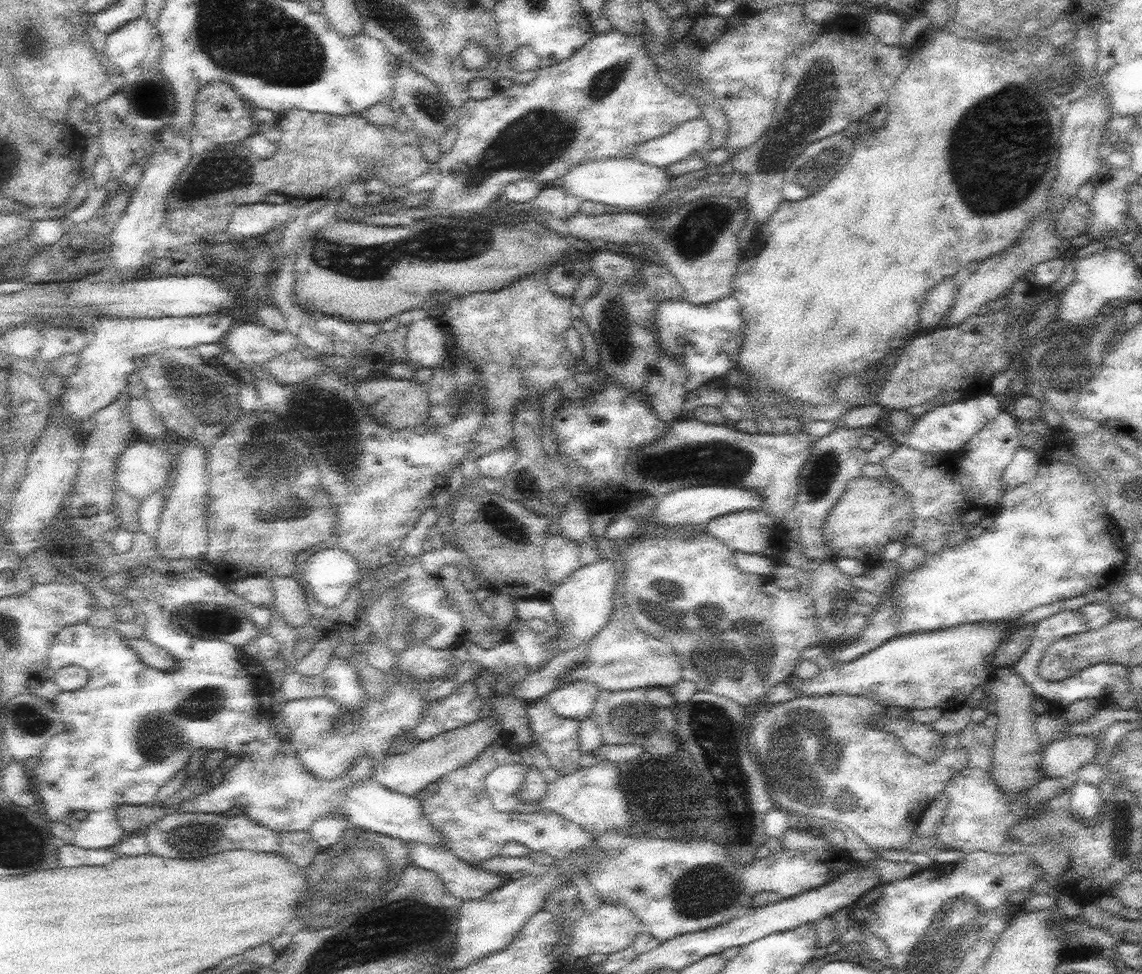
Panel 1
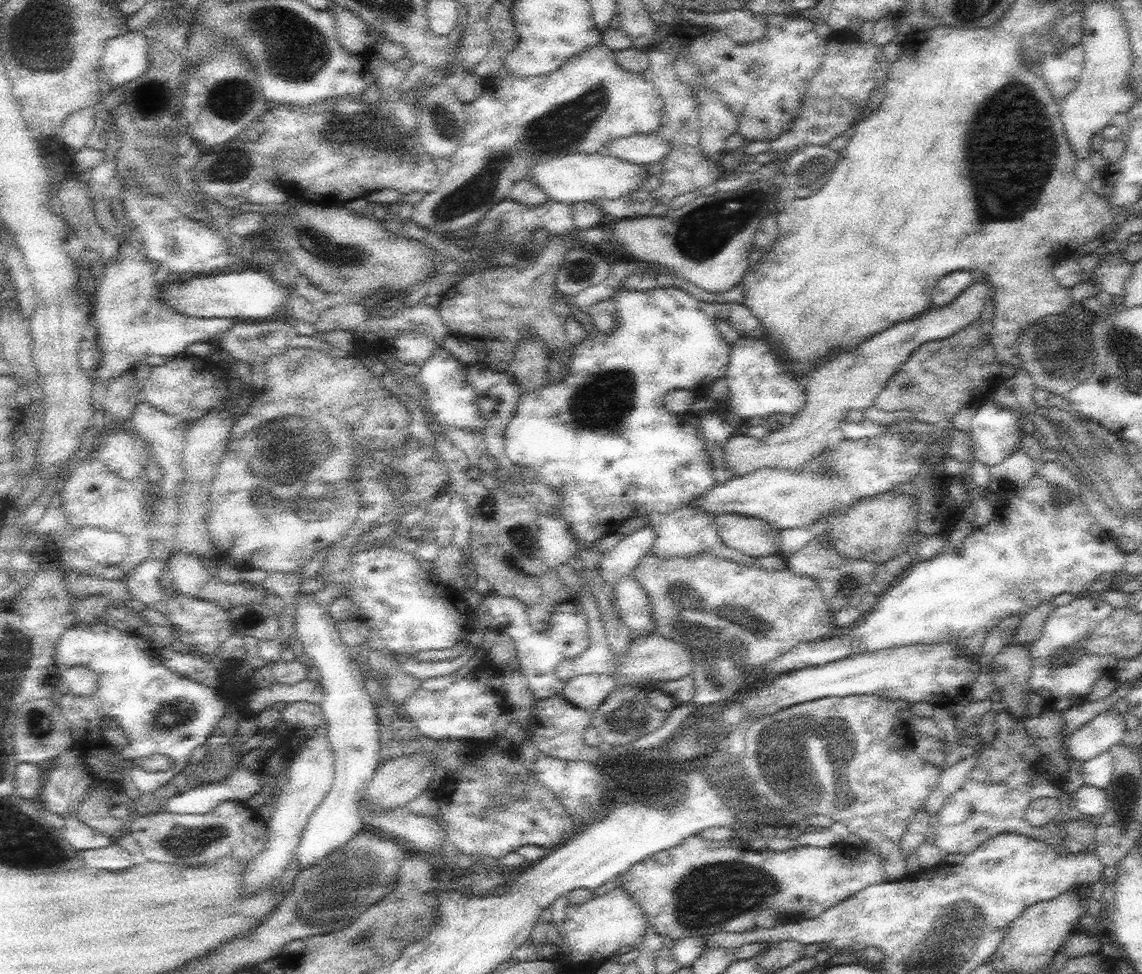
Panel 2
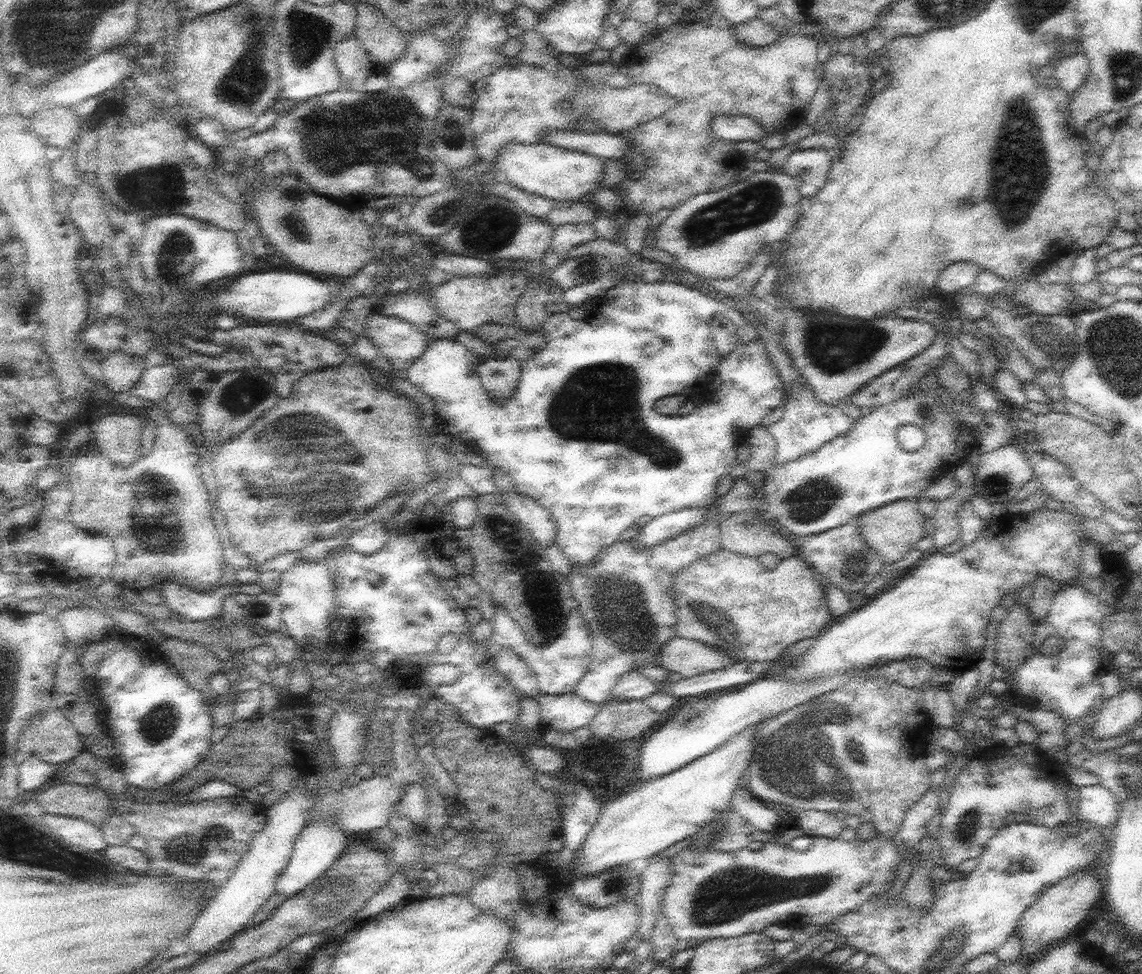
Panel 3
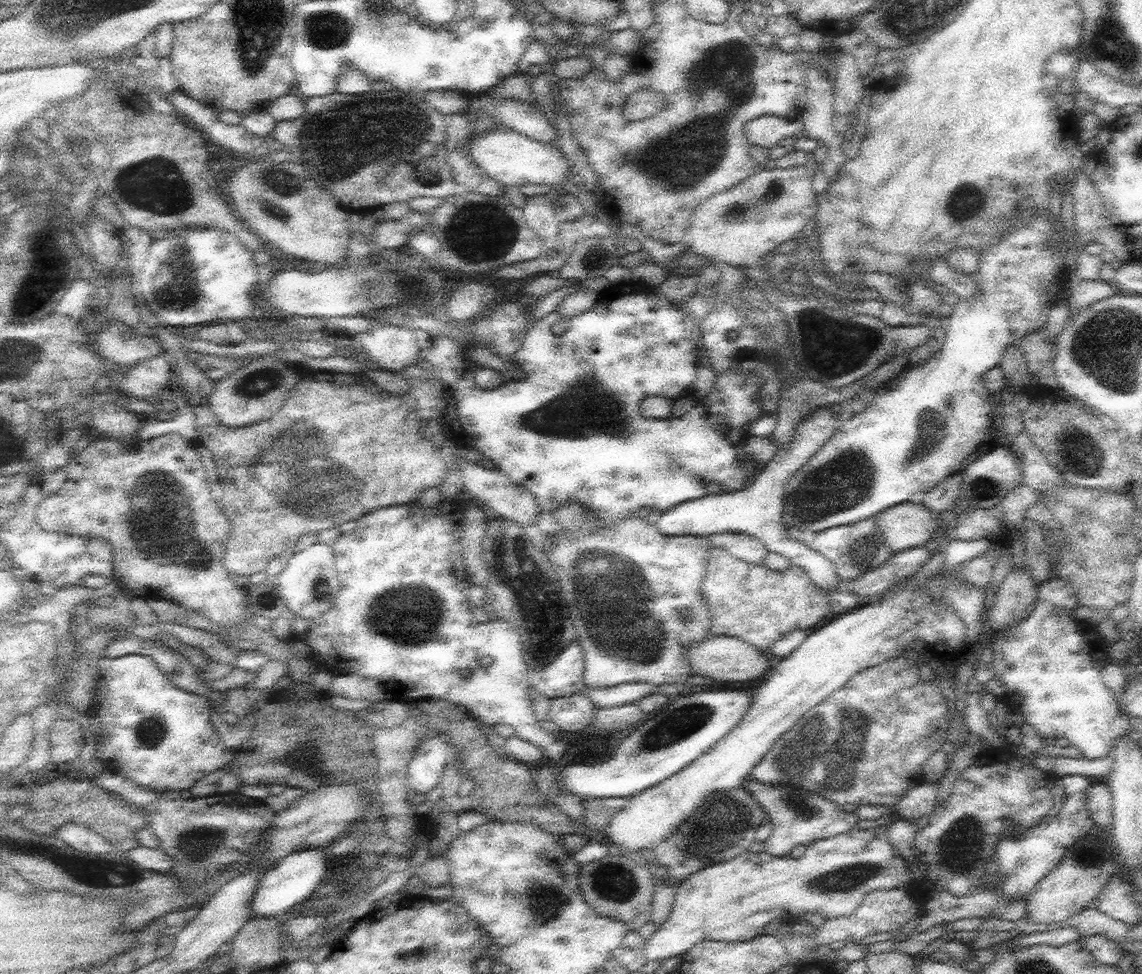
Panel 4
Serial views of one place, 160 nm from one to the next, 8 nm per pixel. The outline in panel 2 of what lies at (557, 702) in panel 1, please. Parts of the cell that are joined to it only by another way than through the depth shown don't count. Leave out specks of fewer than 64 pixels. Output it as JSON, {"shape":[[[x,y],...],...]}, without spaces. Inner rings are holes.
{"shape":[[[588,673],[571,678],[563,688],[563,695],[572,706],[594,712],[617,686],[612,674]]]}

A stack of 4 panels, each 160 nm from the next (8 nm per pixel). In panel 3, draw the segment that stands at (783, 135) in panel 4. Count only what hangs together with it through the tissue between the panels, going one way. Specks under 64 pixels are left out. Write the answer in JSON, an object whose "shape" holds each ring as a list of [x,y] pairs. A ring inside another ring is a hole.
{"shape":[[[732,115],[716,116],[710,124],[710,130],[715,134],[717,140],[736,143],[745,140],[755,140],[760,143],[761,140],[772,135],[772,132],[762,128],[752,118],[734,118]]]}

